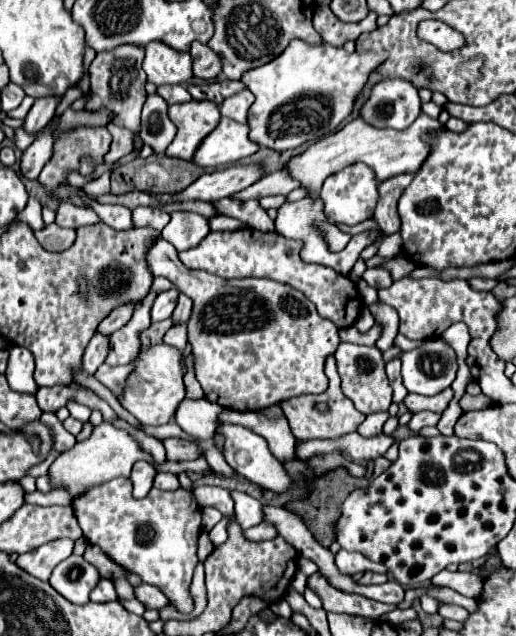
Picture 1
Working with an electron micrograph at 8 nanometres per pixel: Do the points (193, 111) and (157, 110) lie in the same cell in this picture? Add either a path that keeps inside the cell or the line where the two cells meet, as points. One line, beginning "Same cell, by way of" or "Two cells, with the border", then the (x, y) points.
Two cells, with the border (164, 155), (177, 133), (177, 127), (171, 122), (168, 115), (169, 105)

